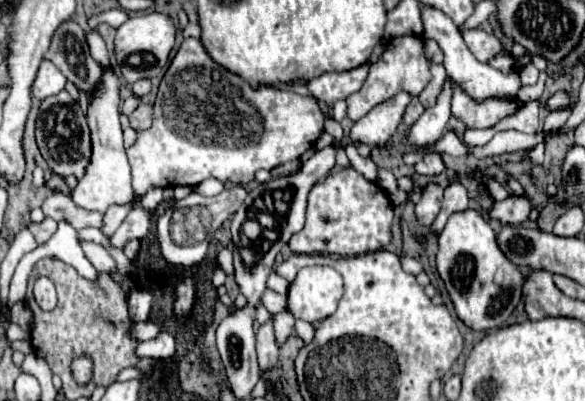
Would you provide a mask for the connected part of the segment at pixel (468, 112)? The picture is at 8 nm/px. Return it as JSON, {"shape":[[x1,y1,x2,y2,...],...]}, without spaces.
{"shape":[[460,85,454,89,452,97,452,115,464,121,468,129,492,127,504,117,518,113,520,107,522,103,518,99,506,99,506,97,488,97,476,101]]}

